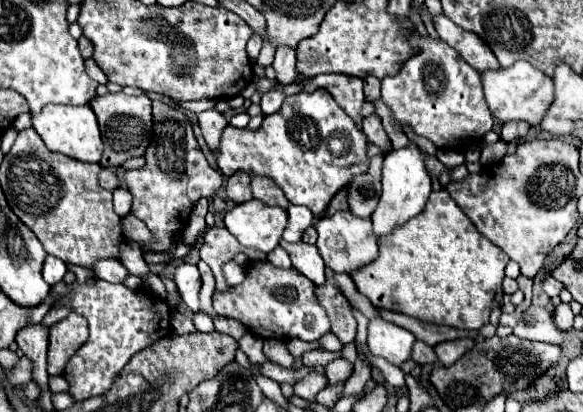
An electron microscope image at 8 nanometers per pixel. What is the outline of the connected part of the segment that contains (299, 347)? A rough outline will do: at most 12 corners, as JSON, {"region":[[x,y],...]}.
{"region":[[287,340],[285,346],[295,358],[291,370],[301,370],[303,352],[321,348],[319,340]]}

